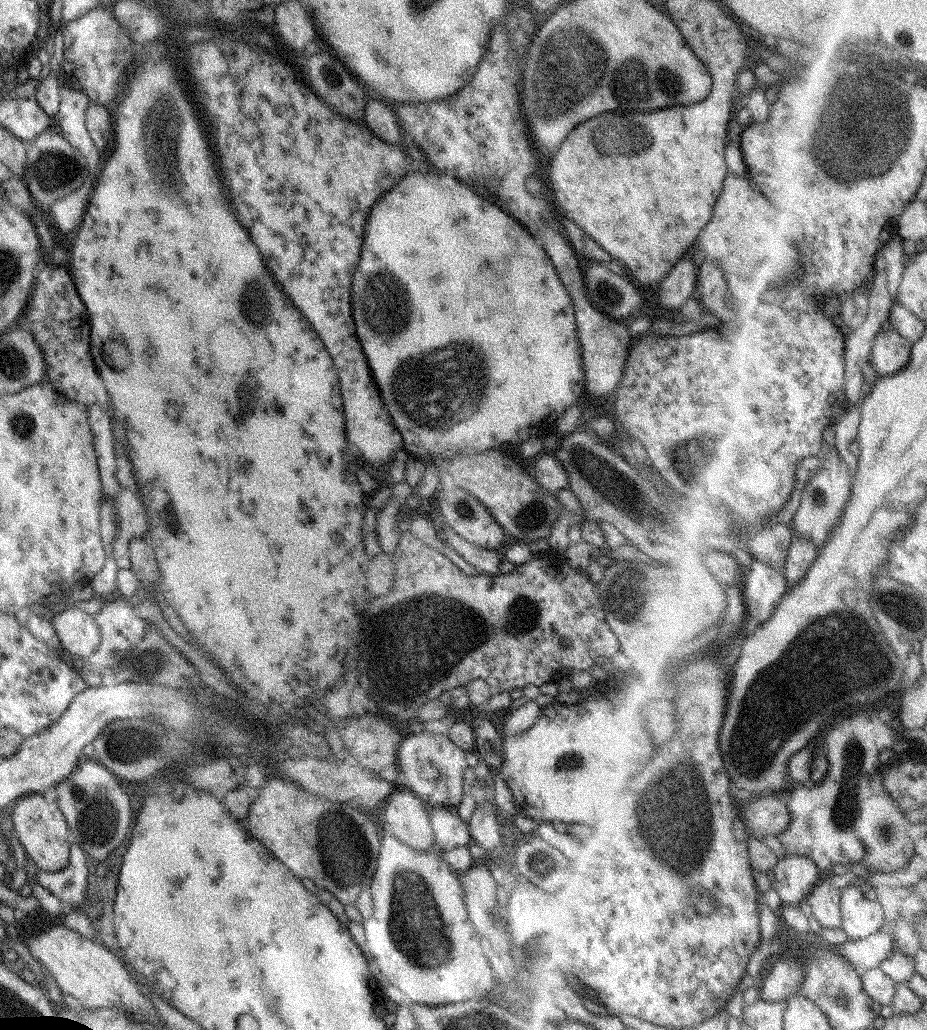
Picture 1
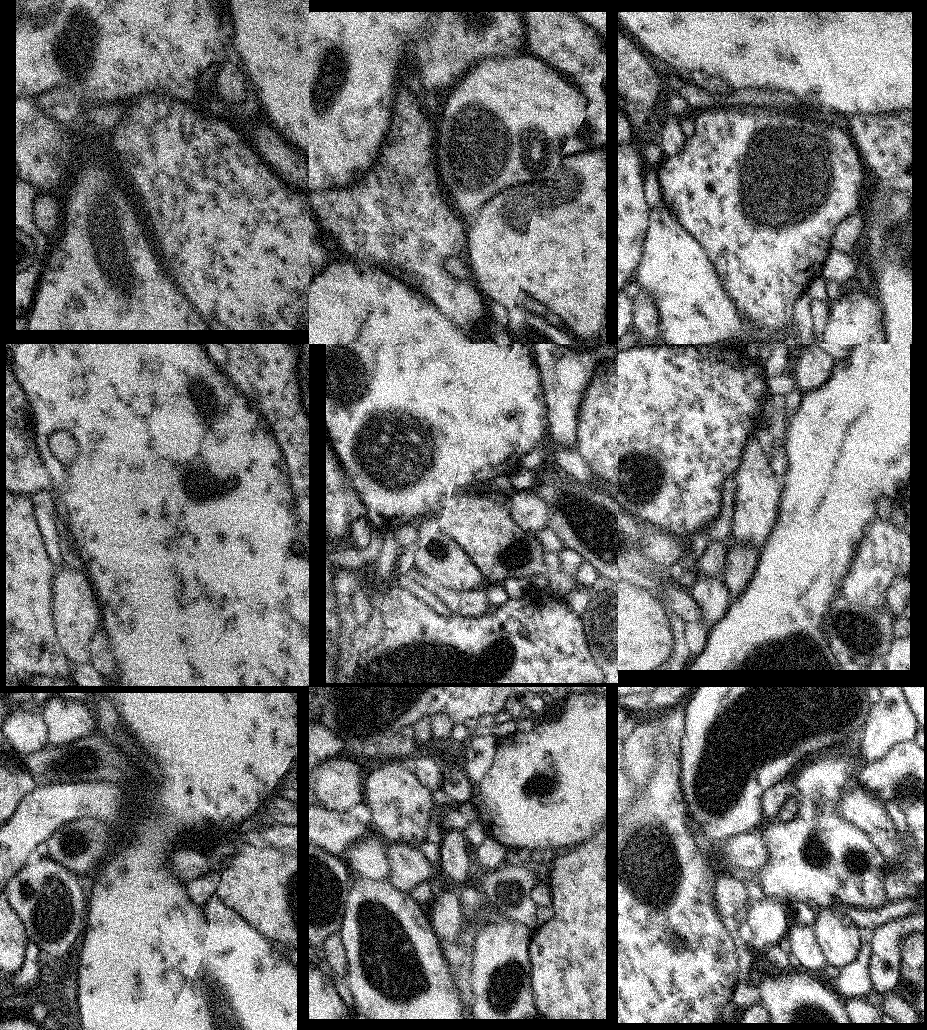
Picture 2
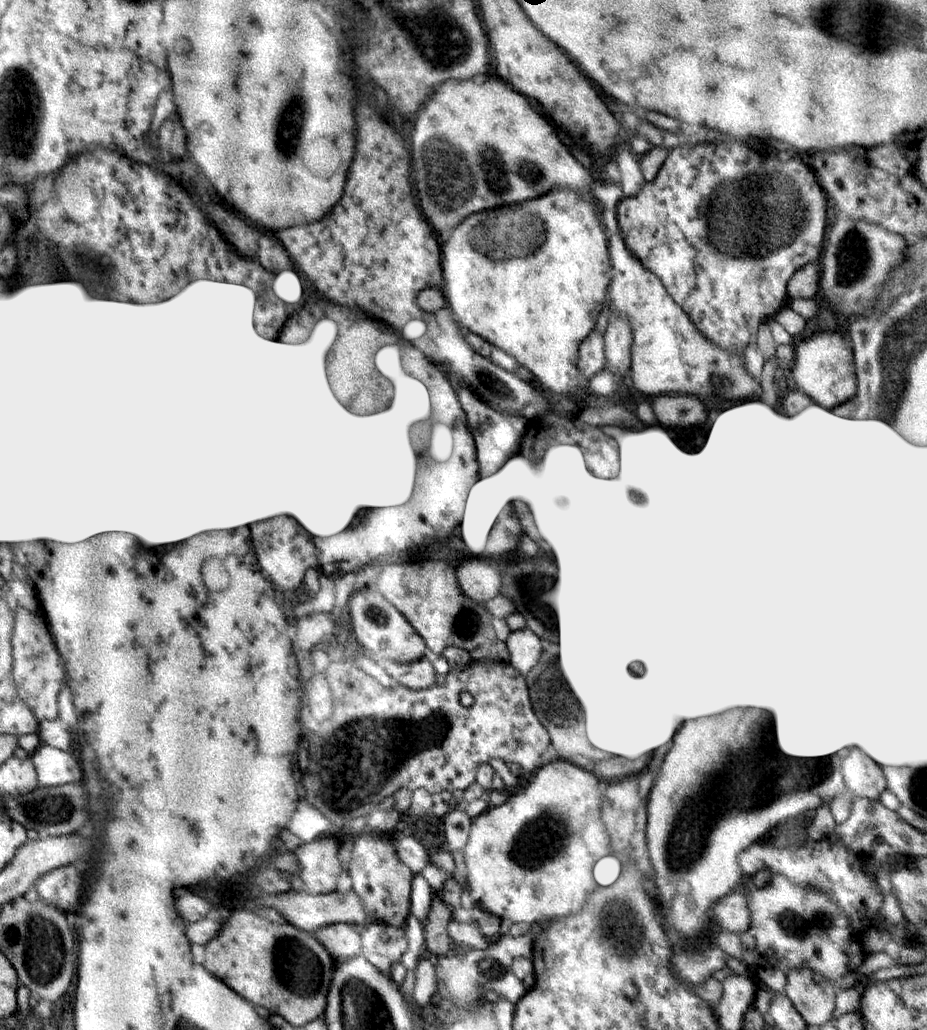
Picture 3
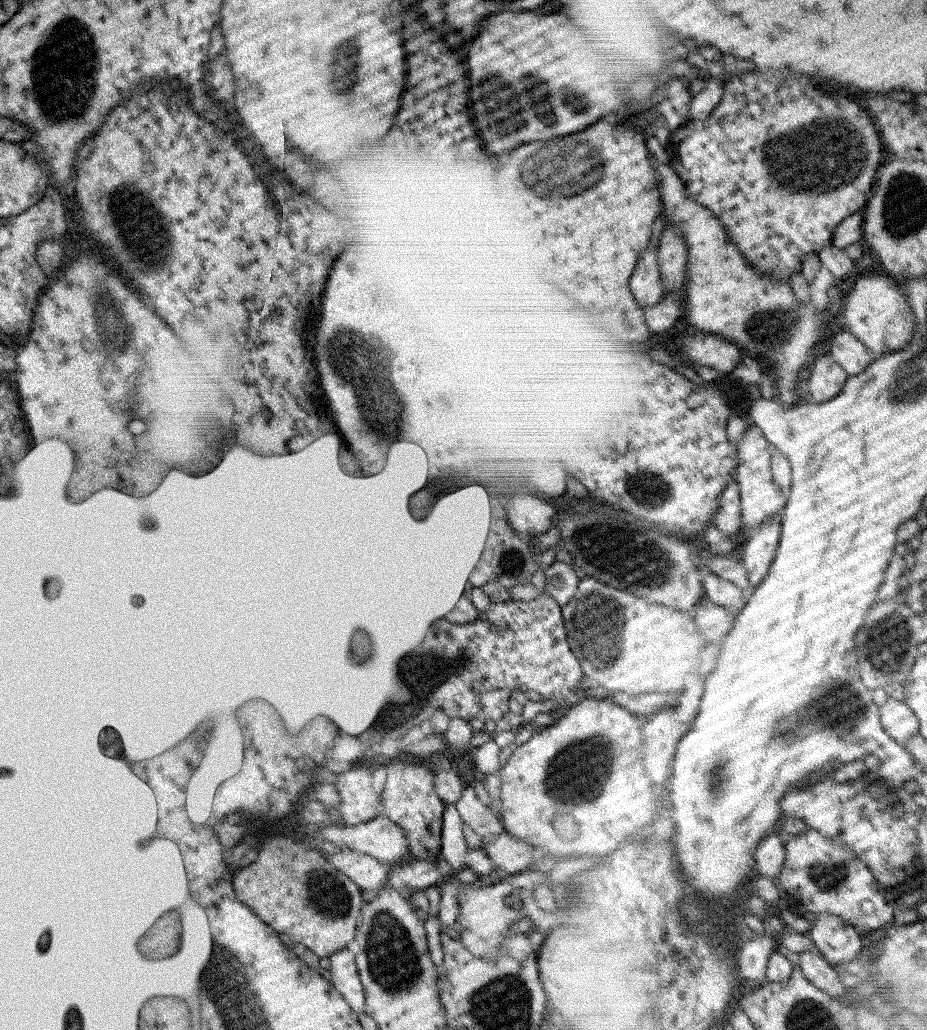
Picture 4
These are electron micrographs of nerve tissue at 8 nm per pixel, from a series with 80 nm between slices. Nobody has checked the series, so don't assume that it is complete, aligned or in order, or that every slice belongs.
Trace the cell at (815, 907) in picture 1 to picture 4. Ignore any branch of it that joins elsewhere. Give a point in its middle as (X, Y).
(820, 973)

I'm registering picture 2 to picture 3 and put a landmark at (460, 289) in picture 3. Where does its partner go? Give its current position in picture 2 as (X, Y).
(489, 261)

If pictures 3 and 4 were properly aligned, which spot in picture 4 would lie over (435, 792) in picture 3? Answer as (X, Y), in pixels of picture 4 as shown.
(468, 724)

